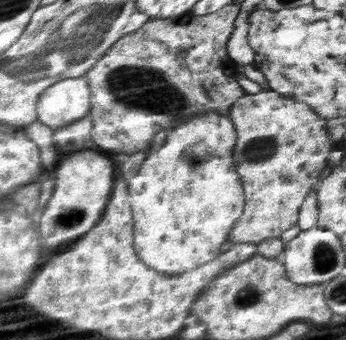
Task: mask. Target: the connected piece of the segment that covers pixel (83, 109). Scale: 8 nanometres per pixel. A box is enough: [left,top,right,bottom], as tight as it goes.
[38,77,94,130]

